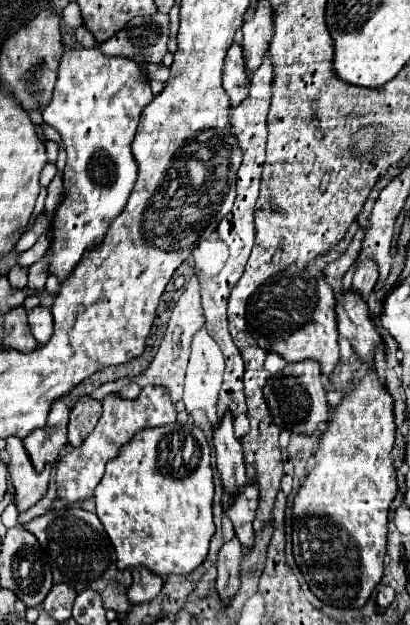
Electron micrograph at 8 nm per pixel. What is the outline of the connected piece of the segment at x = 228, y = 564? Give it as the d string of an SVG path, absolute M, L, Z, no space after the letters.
M234 537L226 541L218 553L218 577L216 577L216 591L224 605L228 605L230 597L238 591L240 585L240 559L242 559L242 543Z

